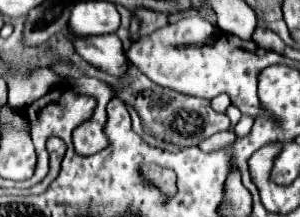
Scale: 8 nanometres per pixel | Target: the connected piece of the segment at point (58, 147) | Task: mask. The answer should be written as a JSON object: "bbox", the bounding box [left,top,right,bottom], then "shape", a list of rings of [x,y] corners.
{"bbox":[37,136,67,193],"shape":[[[51,136],[49,140],[47,140],[47,150],[49,150],[49,158],[51,158],[51,168],[49,168],[49,174],[37,185],[39,186],[39,192],[42,193],[57,178],[57,174],[59,174],[59,166],[61,166],[61,160],[63,160],[63,156],[65,156],[65,150],[67,150],[67,146],[65,146],[65,142],[61,140],[61,138],[57,138],[57,136]]]}

